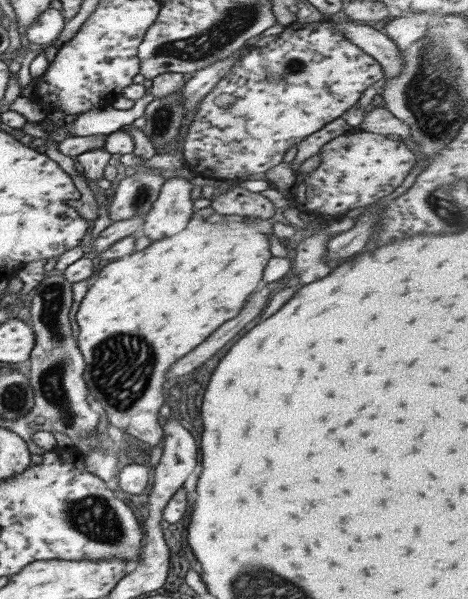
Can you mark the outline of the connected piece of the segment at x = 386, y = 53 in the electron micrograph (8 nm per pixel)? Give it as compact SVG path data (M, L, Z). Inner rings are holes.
M351 20L349 23L332 22L332 25L382 65L387 82L398 79L402 75L405 60L401 56L398 45L386 33L376 31L366 24L361 25L359 23L359 25L355 25Z

